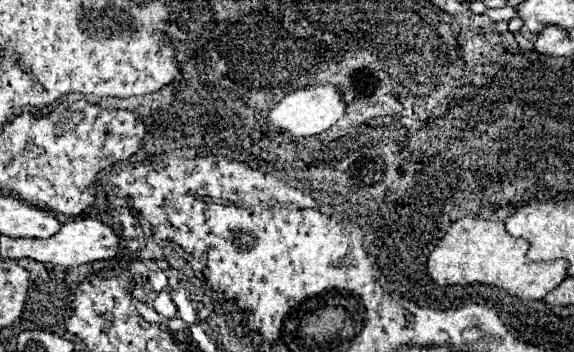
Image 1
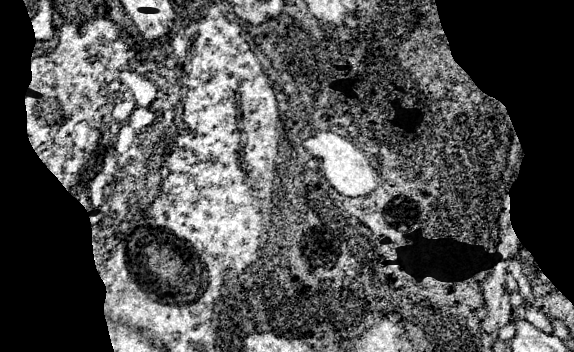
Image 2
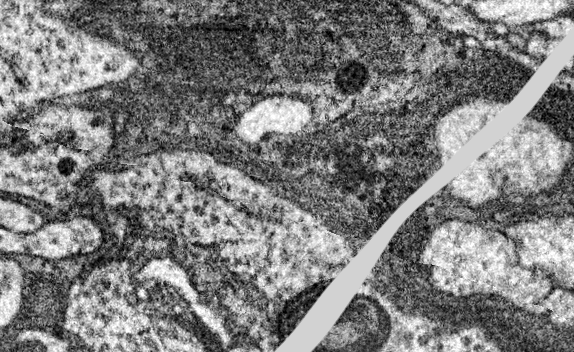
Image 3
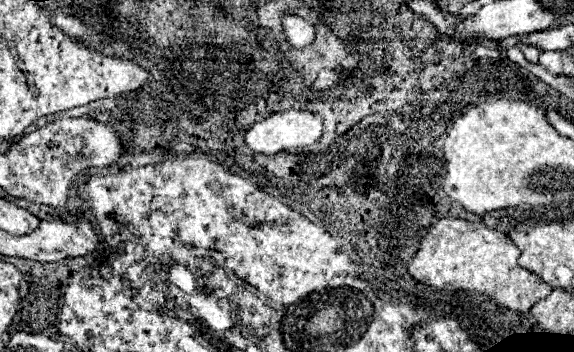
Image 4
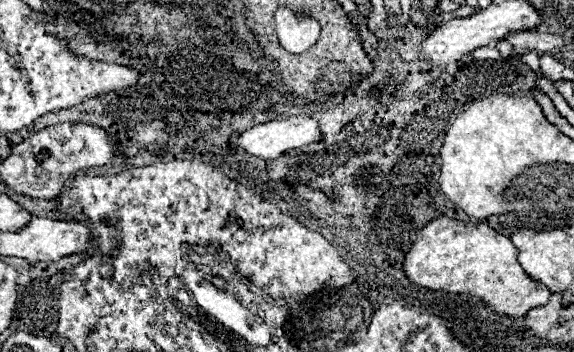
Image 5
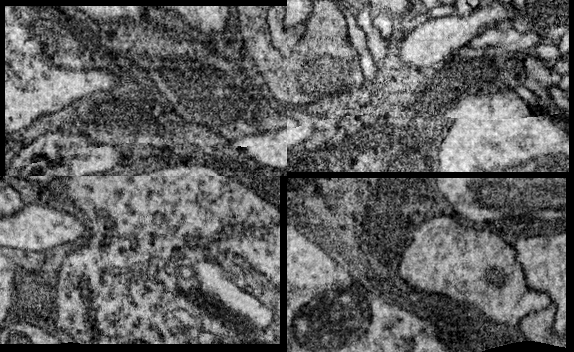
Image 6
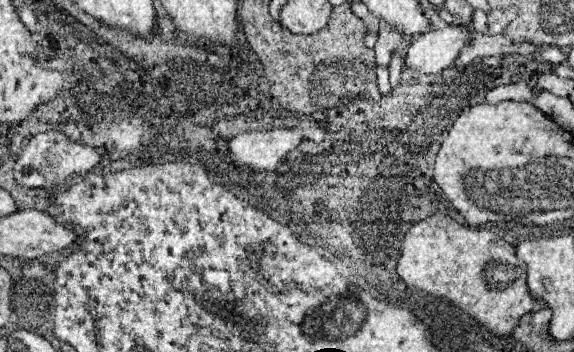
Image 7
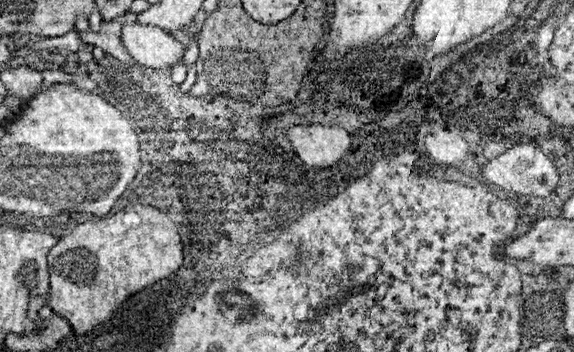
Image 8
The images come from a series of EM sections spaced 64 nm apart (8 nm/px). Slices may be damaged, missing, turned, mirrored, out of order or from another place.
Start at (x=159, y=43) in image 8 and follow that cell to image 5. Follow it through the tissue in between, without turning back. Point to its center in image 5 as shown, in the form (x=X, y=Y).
(x=457, y=38)

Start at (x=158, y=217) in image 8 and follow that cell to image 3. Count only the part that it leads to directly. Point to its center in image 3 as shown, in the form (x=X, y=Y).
(x=494, y=267)

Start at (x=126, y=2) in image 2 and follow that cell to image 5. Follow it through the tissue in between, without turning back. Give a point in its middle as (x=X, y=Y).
(x=44, y=239)

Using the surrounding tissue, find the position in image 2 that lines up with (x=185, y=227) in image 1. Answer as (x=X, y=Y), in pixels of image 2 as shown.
(x=201, y=101)

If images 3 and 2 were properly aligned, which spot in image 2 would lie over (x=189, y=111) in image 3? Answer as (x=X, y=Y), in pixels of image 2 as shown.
(x=307, y=79)

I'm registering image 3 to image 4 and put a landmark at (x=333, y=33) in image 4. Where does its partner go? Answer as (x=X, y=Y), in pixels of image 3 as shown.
(x=319, y=24)

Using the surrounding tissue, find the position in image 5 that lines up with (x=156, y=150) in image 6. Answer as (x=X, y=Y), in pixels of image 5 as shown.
(x=144, y=145)

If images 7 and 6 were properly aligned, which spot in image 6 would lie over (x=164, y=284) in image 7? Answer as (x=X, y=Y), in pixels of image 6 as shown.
(x=164, y=275)

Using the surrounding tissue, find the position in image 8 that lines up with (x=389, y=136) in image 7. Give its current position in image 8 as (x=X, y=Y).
(x=186, y=125)

